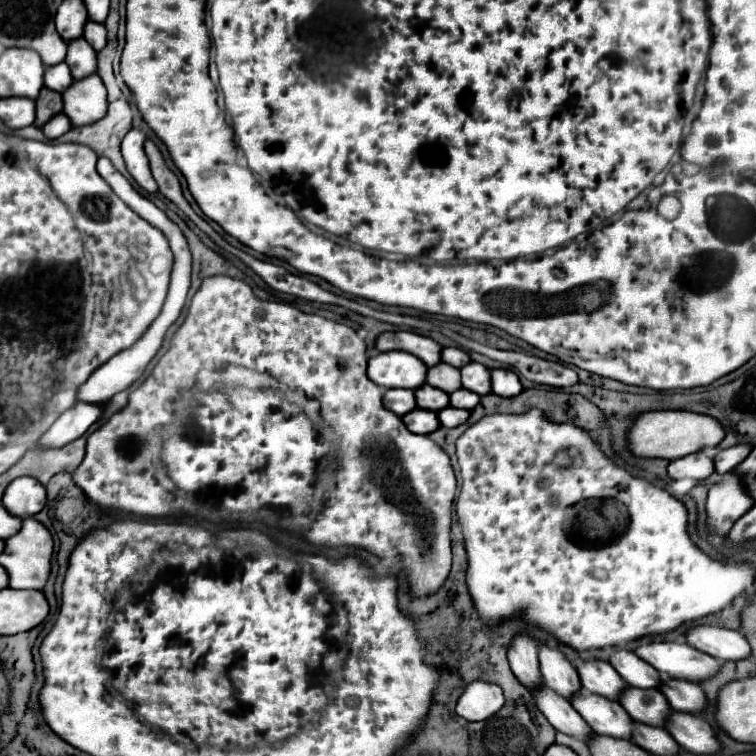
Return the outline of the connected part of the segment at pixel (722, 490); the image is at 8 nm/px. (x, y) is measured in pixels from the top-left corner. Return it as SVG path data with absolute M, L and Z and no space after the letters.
M731 471L729 475L721 475L719 481L709 489L707 497L707 529L713 535L727 535L735 523L735 519L743 517L753 507L751 497L743 491L743 483Z

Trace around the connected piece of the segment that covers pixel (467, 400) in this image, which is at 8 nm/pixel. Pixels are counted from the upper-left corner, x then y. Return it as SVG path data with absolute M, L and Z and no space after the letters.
M457 389L449 395L449 405L451 407L457 407L457 409L467 409L471 411L477 403L479 403L479 395L475 395L473 391L467 391L467 389Z

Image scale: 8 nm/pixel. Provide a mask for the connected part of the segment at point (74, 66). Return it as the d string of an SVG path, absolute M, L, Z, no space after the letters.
M83 37L73 39L69 41L65 63L69 65L73 79L83 79L97 71L97 51Z

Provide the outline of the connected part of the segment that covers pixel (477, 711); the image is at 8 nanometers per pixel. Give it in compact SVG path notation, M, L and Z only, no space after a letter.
M475 681L467 685L457 701L457 713L467 721L483 721L503 707L503 691L491 683Z

